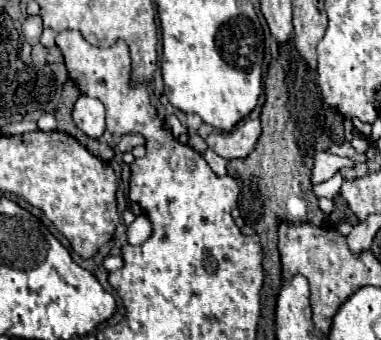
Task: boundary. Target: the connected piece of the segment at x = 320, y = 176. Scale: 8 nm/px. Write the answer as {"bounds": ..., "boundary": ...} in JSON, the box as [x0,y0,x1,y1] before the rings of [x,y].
{"bounds":[312,153,354,183],"boundary":[[[316,153],[314,157],[314,169],[312,169],[312,181],[314,183],[324,183],[328,181],[338,169],[342,167],[352,167],[354,163],[350,159],[342,159],[338,155],[332,155],[332,153]]]}

